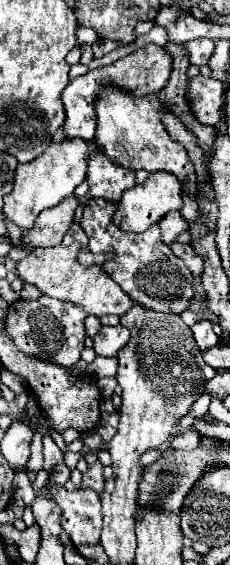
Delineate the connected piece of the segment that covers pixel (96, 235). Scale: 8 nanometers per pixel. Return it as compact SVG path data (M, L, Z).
M91 197L83 209L83 219L79 225L83 225L83 231L89 237L89 249L95 255L109 255L109 259L103 263L105 273L119 283L119 287L141 307L155 309L161 313L181 313L187 309L191 297L193 297L193 275L185 267L183 261L179 261L171 249L163 243L159 225L149 227L143 233L127 233L113 223L113 215L117 211L117 203L111 203L107 199L95 199Z

